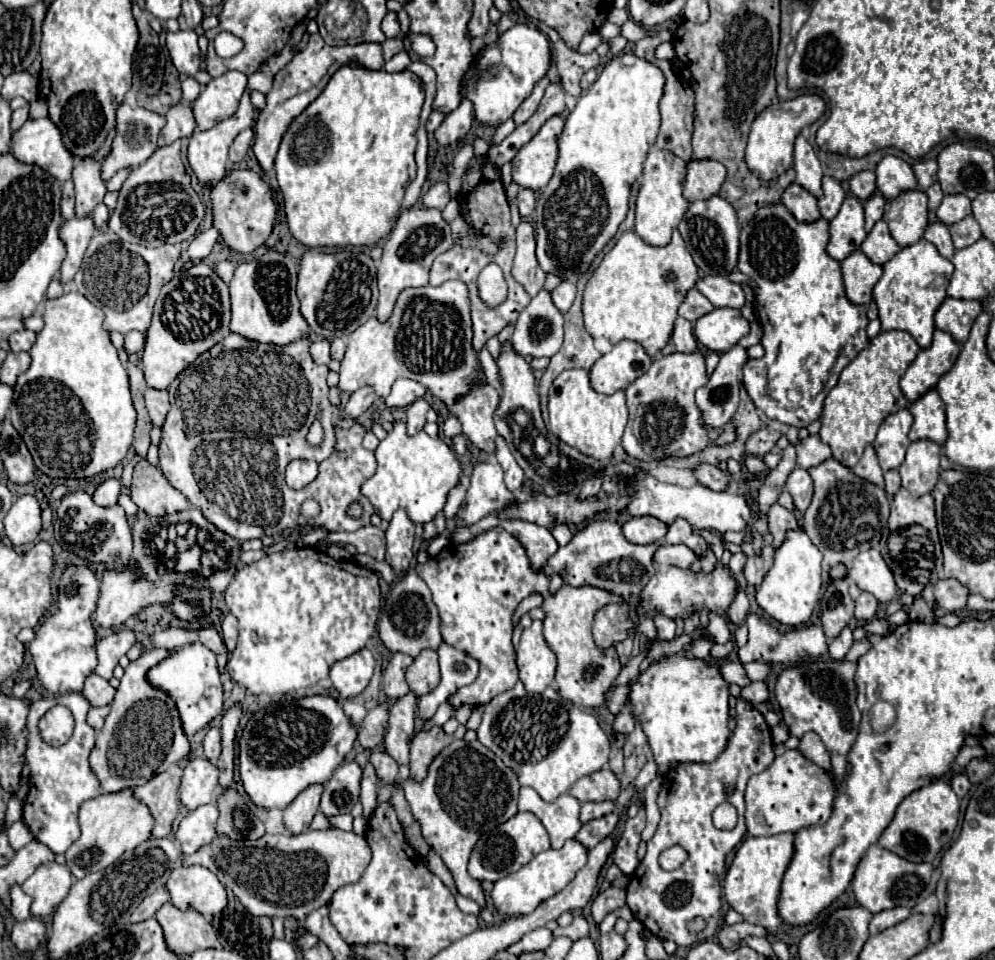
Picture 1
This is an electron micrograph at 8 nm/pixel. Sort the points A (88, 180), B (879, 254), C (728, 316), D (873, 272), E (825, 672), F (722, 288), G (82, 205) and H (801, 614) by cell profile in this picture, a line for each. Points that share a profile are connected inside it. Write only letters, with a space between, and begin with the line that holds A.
A G
B
C
D
E
F
H

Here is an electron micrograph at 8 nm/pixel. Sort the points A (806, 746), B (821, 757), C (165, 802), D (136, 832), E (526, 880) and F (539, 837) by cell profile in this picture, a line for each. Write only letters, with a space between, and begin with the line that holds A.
A B
C
D
E
F

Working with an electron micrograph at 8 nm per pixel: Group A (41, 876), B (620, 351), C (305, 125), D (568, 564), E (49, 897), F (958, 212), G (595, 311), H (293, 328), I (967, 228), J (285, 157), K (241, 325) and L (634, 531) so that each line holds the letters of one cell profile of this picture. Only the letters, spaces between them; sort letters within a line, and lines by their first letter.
A E
B
C J
D
F
G
H K
I
L

